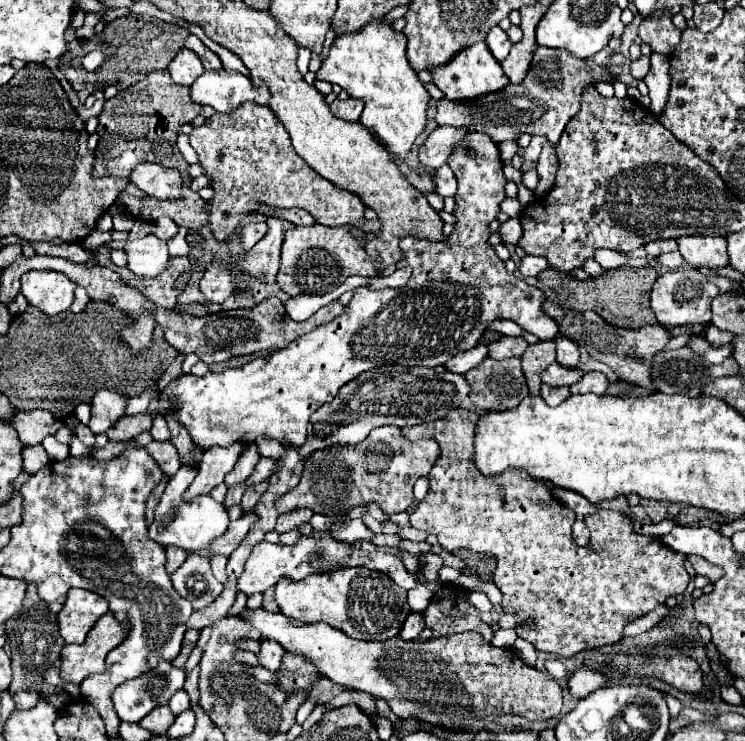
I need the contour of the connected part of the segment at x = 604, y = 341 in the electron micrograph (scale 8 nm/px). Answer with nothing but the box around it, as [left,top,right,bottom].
[543,301,671,391]

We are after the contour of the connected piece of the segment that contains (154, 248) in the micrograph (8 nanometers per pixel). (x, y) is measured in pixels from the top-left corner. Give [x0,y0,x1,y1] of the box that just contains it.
[123,235,169,277]

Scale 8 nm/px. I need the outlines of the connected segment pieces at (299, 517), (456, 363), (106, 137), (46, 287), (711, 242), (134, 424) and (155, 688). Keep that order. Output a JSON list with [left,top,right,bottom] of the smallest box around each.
[[275,509,313,533],[445,345,487,375],[93,73,201,183],[21,271,75,315],[675,235,729,267],[105,413,151,441],[113,661,185,723]]

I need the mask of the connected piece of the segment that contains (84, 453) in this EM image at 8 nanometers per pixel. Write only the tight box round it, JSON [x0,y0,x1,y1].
[69,435,93,457]

